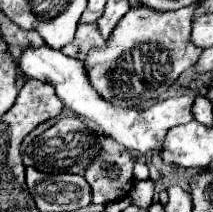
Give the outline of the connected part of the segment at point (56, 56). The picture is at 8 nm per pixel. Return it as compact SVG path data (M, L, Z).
M40 46L40 48L28 48L22 54L20 60L20 70L28 76L28 78L36 78L42 82L48 82L56 88L56 94L60 96L60 100L82 120L86 122L94 122L98 128L102 128L102 132L106 136L112 136L116 142L120 142L128 152L136 152L136 154L158 154L160 156L160 146L164 144L164 134L178 126L178 124L186 124L192 120L192 98L190 96L178 96L178 98L166 98L160 100L156 104L152 104L150 108L144 110L136 110L136 108L120 108L114 106L112 102L108 102L106 98L102 98L92 84L88 82L88 72L84 70L84 62L76 60L76 58L68 58L64 56L60 50L52 50L50 46Z

